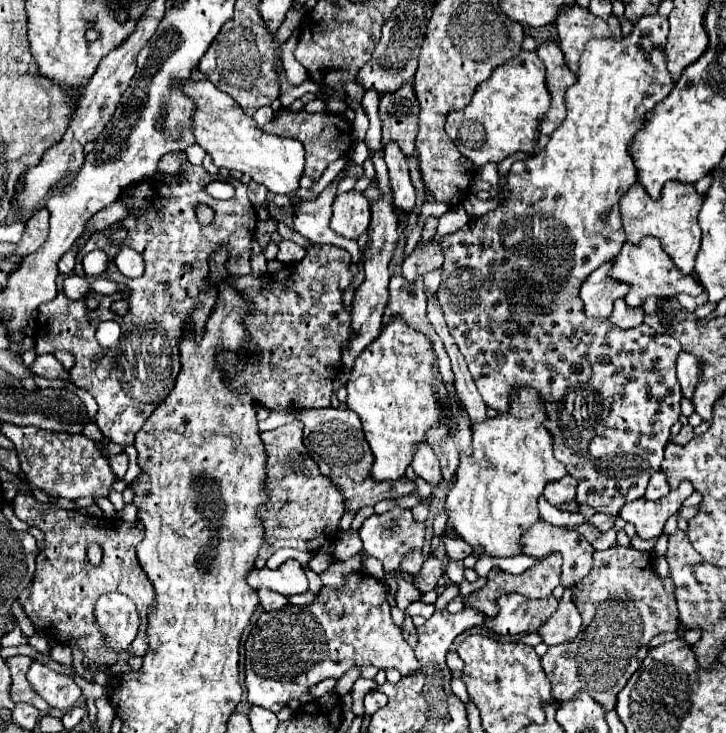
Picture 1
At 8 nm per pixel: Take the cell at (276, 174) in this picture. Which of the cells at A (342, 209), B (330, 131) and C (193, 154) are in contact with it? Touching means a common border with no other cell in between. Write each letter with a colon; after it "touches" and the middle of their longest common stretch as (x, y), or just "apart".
A: apart
B: touches (294, 139)
C: touches (201, 147)

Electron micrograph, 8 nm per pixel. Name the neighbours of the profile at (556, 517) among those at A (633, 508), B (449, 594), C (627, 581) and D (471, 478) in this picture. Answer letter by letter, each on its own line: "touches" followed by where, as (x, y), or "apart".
A: apart
B: apart
C: apart
D: touches (538, 508)

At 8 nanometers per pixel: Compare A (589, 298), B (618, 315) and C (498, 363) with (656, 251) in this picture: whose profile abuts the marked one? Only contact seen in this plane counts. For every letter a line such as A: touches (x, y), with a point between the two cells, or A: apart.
A: touches (619, 279)
B: touches (631, 305)
C: touches (620, 250)

